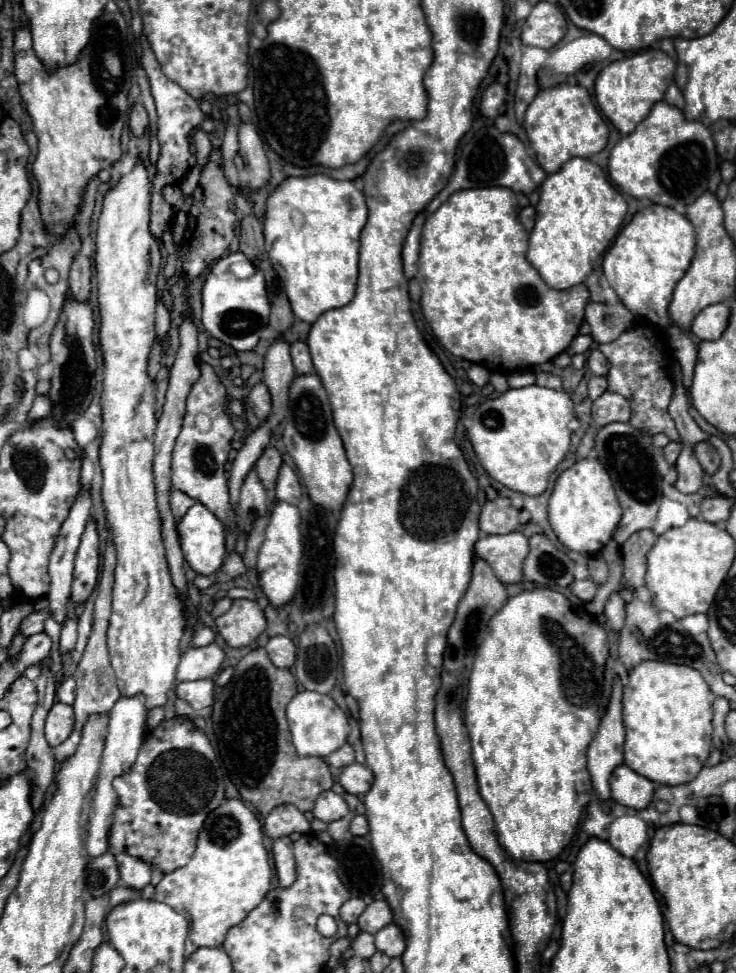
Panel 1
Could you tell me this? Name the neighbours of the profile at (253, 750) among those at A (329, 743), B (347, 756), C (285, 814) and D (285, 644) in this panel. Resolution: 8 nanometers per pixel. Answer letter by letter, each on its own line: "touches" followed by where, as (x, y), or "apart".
A: touches (290, 733)
B: touches (327, 763)
C: touches (285, 804)
D: touches (272, 662)

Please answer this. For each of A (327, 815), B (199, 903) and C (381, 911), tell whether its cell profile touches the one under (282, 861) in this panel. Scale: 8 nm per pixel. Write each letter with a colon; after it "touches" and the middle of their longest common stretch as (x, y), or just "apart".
A: apart
B: touches (271, 863)
C: apart

